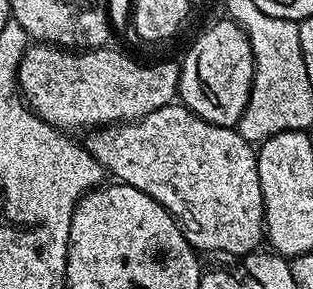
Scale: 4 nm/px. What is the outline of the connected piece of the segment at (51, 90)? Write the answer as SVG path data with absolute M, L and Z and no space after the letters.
M42 41L28 46L23 52L17 72L17 87L28 107L42 117L49 125L53 125L64 133L75 131L90 132L92 129L132 123L145 118L154 110L170 104L179 93L180 64L155 63L152 67L142 67L135 59L122 55L119 51L108 49L79 49L74 55L71 49L59 45L48 45Z

